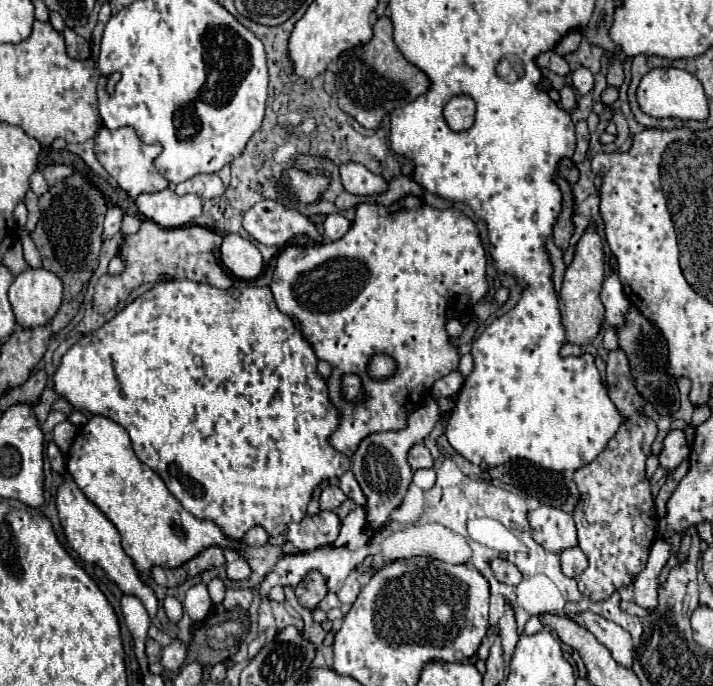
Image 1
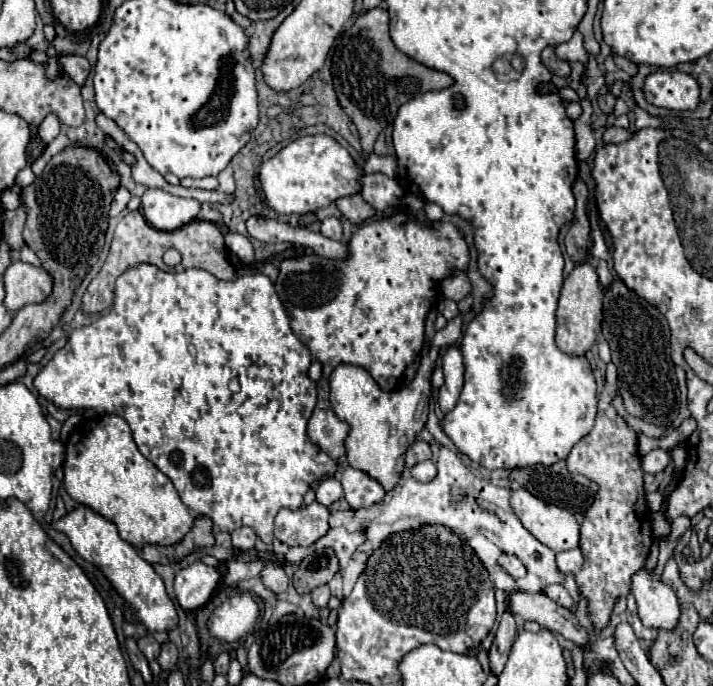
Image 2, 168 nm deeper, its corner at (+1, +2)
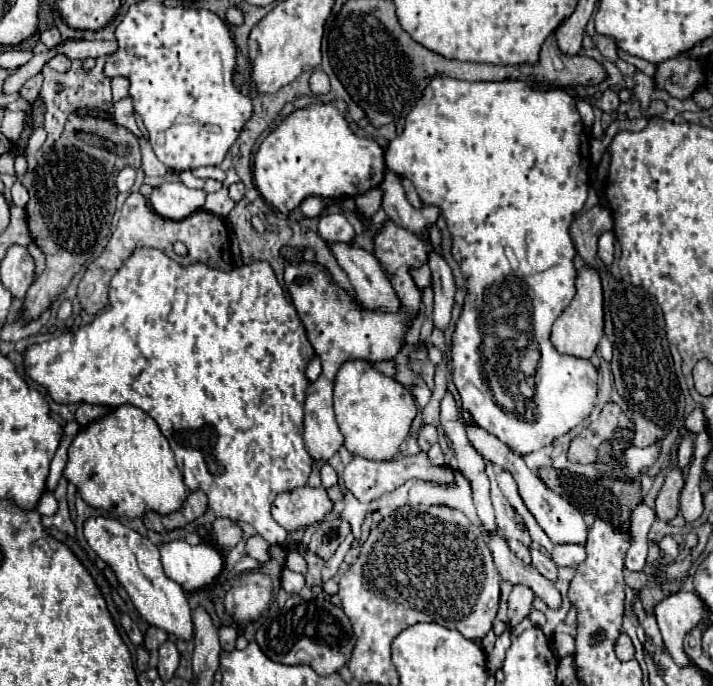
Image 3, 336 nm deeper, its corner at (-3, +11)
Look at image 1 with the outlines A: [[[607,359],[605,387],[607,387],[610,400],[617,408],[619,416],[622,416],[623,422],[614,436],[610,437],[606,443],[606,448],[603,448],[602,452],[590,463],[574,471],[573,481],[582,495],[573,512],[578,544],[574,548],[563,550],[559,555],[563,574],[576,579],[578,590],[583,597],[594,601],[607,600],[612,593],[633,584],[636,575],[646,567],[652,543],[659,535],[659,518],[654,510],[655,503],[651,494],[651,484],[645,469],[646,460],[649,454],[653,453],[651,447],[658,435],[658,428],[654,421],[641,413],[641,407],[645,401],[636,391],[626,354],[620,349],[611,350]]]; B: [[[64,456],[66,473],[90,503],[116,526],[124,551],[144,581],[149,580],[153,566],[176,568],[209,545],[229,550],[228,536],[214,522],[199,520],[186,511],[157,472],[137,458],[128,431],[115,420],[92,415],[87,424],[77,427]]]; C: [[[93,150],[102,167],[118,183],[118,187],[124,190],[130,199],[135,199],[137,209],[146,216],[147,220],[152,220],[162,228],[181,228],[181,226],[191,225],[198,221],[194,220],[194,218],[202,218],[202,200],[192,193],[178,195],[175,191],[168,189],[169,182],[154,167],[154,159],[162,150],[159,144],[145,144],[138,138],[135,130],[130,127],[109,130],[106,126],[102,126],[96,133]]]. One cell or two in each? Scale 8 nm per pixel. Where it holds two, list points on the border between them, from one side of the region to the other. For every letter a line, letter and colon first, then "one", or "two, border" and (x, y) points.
A: two, border (577, 544), (586, 556), (588, 563), (583, 571), (574, 578)
B: one
C: two, border (167, 188), (142, 192), (135, 199)

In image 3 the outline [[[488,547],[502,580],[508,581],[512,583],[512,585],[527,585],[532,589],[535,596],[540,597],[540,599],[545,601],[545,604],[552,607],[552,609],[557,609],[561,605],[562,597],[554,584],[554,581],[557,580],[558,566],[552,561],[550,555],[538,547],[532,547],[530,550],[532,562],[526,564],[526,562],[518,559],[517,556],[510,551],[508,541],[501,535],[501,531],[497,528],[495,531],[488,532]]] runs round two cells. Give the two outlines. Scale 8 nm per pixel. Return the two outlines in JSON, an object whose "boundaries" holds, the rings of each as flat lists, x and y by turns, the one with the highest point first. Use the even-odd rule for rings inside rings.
{"boundaries":[[[499,529,488,532,488,547,502,580,512,585,527,585,535,596,540,597,552,609,557,609,561,605,562,597,559,590,555,588,554,581,541,575,533,565,518,559,510,551,508,541,501,535]],[[532,547,530,553,532,557,530,565,537,568,539,573,544,575,545,578,551,581,557,580,558,566,552,561,550,555,546,554,546,552,540,550,538,547]]]}

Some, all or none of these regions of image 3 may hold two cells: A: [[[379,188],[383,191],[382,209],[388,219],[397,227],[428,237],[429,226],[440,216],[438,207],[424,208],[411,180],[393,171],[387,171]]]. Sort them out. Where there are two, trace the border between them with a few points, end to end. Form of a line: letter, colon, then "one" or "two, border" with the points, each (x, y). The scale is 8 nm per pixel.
A: two, border (399, 176), (398, 180), (406, 200), (416, 208), (423, 208)

